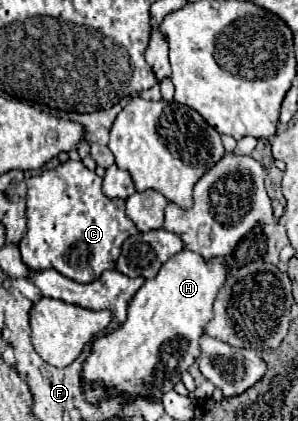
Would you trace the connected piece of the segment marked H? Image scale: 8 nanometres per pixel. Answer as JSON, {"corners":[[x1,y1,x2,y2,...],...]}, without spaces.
{"corners":[[190,250,172,256,160,272,152,280,146,280,136,292,128,306,126,322,110,336,94,342,90,358,84,364,84,378,94,384,94,388,86,392,86,398,96,400,102,386,128,396,142,394,150,398,160,398,174,388,180,372,188,370,200,354,198,338,214,316,214,300,228,272,230,268,224,264,224,258,204,260]]}

